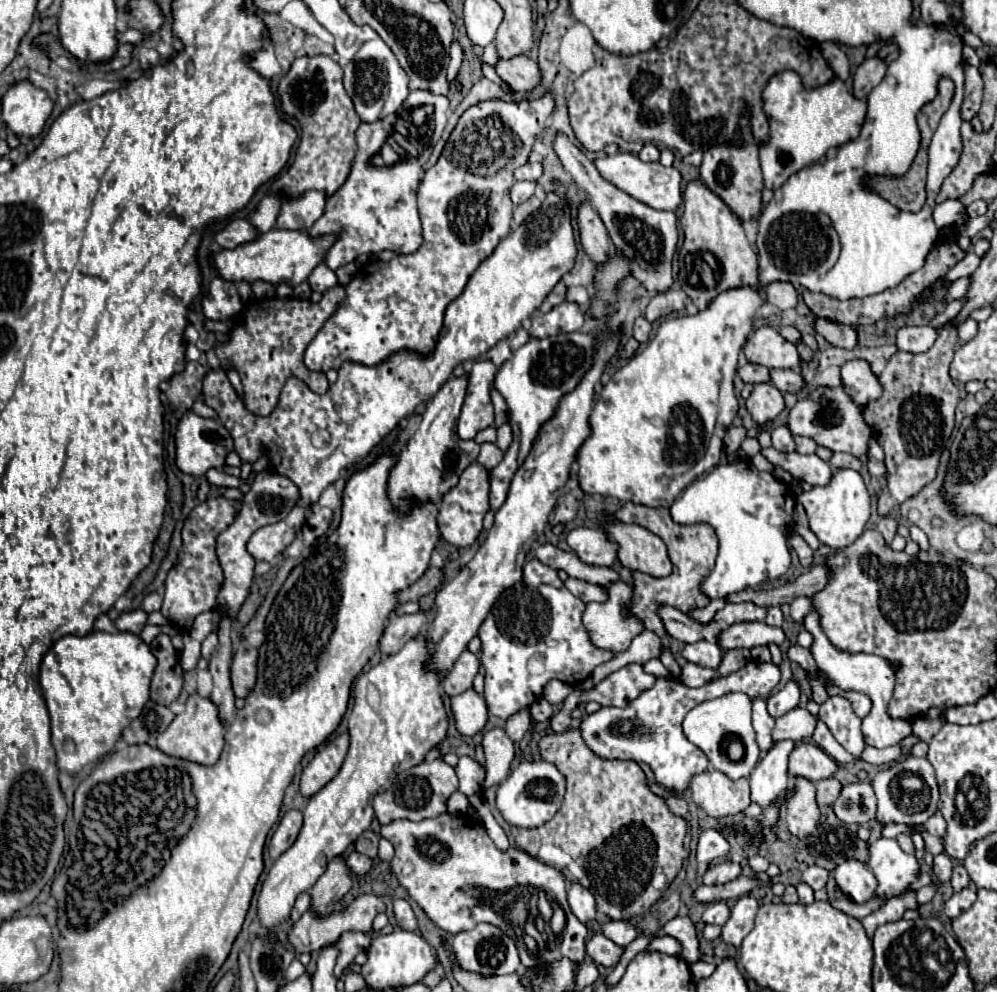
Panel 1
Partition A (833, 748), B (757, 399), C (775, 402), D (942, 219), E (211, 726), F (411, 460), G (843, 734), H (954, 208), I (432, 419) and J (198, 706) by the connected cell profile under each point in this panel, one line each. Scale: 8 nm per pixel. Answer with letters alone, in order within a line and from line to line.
A
B C
D H
E J
F I
G

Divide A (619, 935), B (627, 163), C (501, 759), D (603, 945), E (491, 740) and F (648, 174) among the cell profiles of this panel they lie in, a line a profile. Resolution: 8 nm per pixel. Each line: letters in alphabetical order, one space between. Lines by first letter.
A
B F
C E
D

